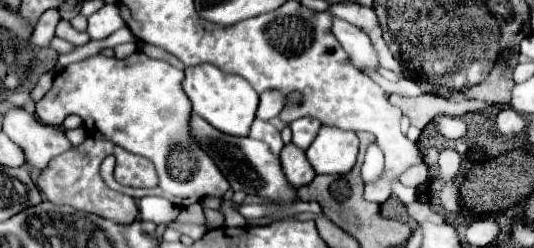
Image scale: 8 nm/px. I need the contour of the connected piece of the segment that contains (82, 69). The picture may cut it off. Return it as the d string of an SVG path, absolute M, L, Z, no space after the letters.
M134 52L132 56L122 58L122 60L114 58L114 56L110 58L104 54L96 54L78 64L70 64L66 70L57 74L50 92L36 104L36 114L44 124L56 124L56 126L60 126L66 116L78 114L84 118L84 126L90 132L90 136L98 138L98 132L100 132L102 138L122 146L124 150L128 150L132 154L144 156L154 164L156 174L158 174L158 186L156 188L130 188L130 186L122 186L114 180L116 162L114 162L114 156L108 156L100 166L100 174L104 178L104 182L108 186L112 186L112 190L130 194L136 200L140 200L144 196L162 196L162 198L168 198L172 204L186 208L204 196L218 196L218 198L224 196L224 192L230 188L230 184L224 178L224 174L220 172L220 168L216 166L216 162L202 150L198 140L192 138L192 132L190 132L192 106L188 102L188 96L180 90L182 78L184 78L182 70L174 68L172 64L168 64L164 60L148 58L144 52Z

